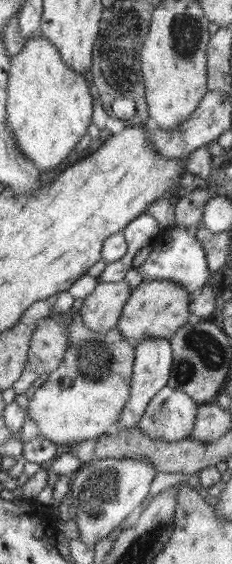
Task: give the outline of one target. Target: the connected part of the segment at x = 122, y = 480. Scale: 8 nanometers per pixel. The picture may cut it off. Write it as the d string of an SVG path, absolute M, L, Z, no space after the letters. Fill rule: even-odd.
M127 458L95 459L82 463L72 477L69 493L71 503L77 507L75 521L81 533L79 540L93 547L101 538L117 533L121 522L149 495L149 487L157 473L153 467L150 461Z

